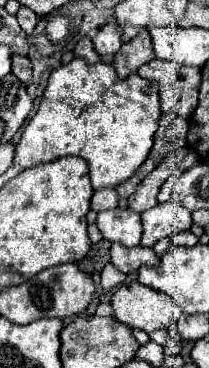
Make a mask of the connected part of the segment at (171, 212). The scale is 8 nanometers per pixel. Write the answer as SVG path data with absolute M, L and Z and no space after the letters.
M171 200L143 212L141 220L143 220L141 244L147 248L151 248L157 240L165 236L173 236L177 232L189 230L193 224L191 212L185 206L179 206L177 202Z

